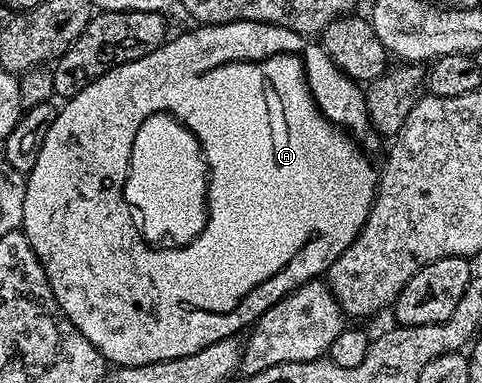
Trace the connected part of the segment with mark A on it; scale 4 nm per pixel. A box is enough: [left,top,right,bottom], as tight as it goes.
[20,19,375,367]

